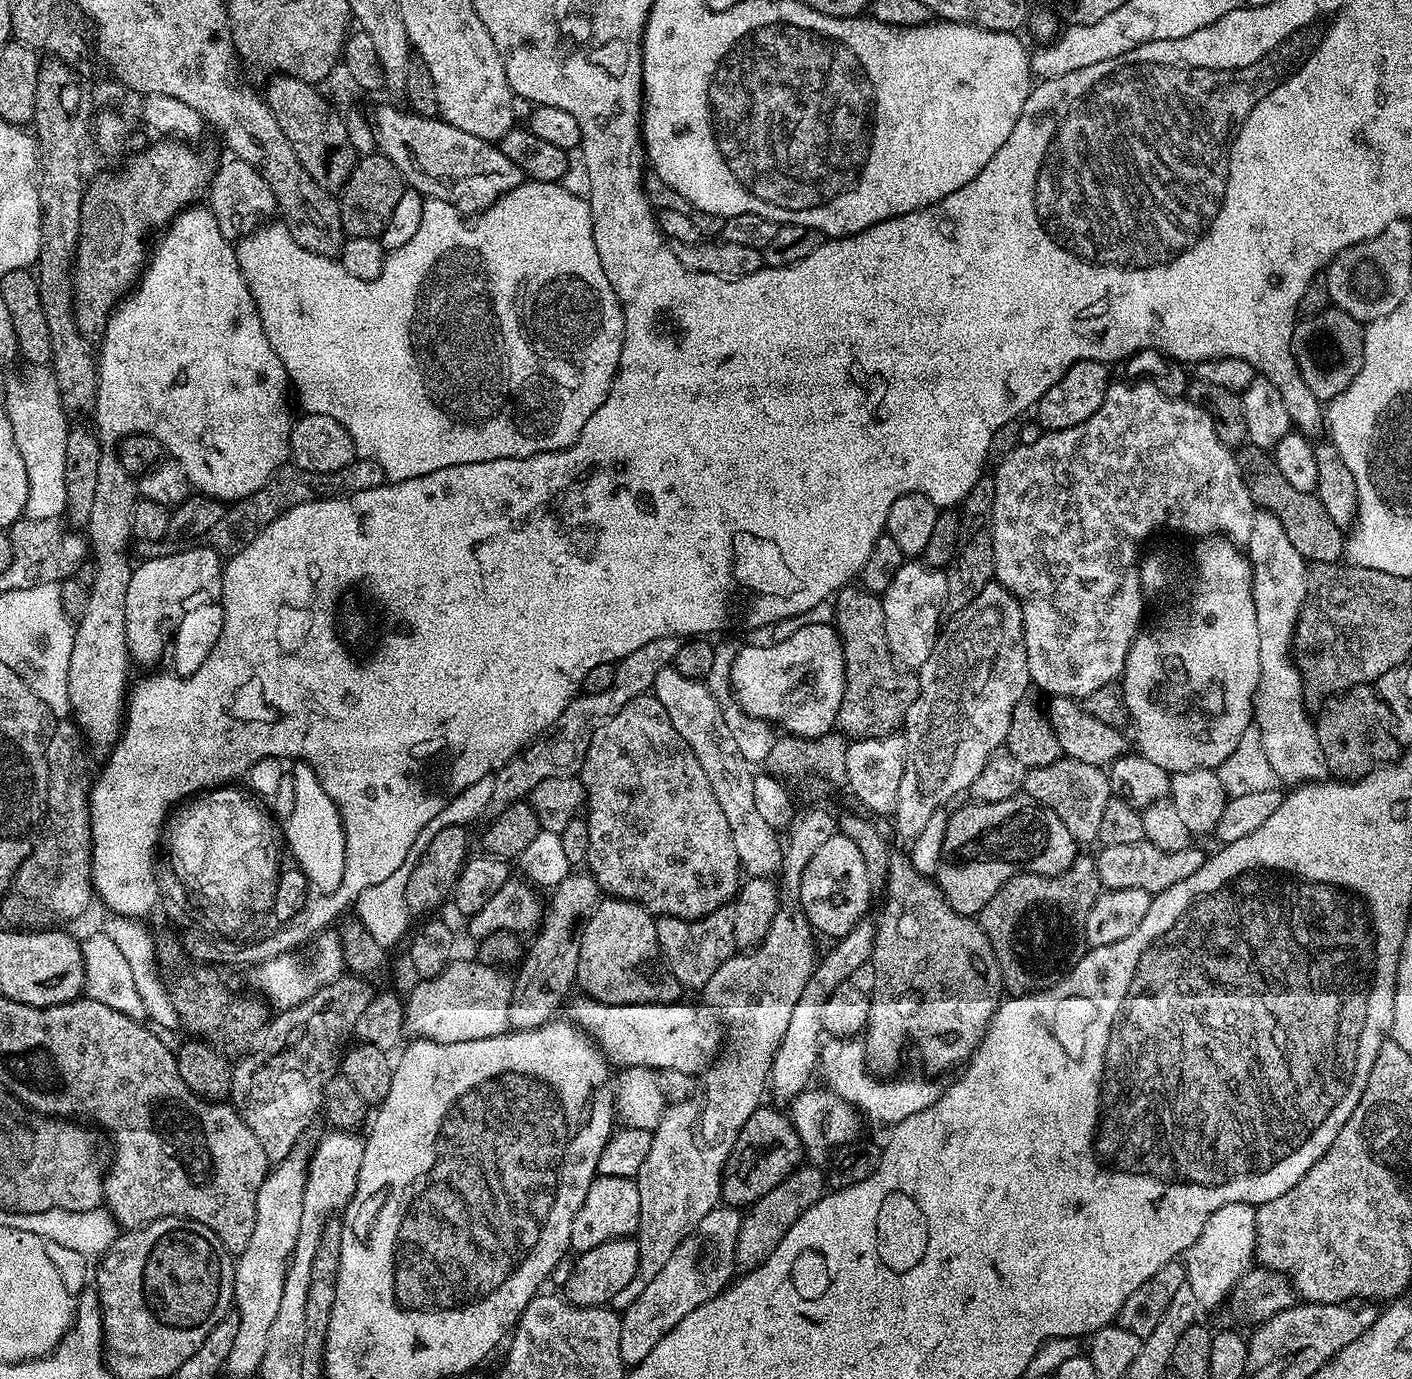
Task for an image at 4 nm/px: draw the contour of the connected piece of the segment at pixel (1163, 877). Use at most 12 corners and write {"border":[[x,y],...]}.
{"border":[[1146,839],[1095,853],[1101,889],[1165,892],[1206,859]]}

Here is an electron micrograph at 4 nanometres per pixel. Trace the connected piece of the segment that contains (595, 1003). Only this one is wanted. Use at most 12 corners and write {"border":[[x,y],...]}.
{"border":[[607,1004],[567,1015],[609,1065],[695,1077],[722,1030],[692,1004]]}

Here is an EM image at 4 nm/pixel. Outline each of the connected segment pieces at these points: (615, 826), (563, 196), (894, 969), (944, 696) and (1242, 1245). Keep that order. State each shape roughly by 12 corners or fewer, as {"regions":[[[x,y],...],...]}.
{"regions":[[[655,694],[597,726],[578,779],[605,897],[720,912],[730,822]],[[425,199],[373,280],[235,245],[305,413],[392,482],[561,452],[624,309],[592,211]],[[889,857],[873,1073],[963,1065],[1001,1003],[989,939]],[[1020,603],[941,627],[906,710],[894,818],[917,837],[1007,741],[1030,688]],[[1230,1202],[1186,1253],[1201,1309],[1253,1267],[1256,1208]]]}

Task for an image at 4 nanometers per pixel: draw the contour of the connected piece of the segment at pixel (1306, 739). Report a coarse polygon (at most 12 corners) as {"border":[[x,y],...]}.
{"border":[[1270,508],[1246,555],[1257,615],[1252,699],[1279,781],[1330,774],[1292,639],[1308,564]]}

